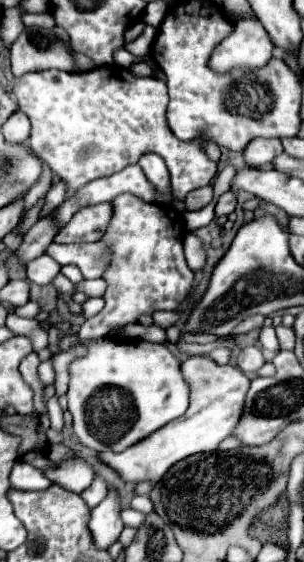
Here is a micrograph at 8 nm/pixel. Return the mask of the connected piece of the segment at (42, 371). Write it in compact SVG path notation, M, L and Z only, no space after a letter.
M52 357L43 361L38 366L39 379L44 385L53 385L55 380L55 373L52 367Z

